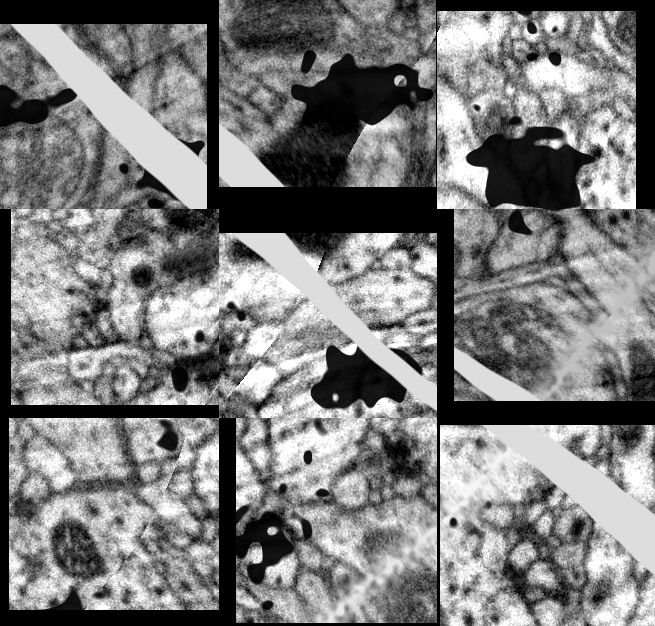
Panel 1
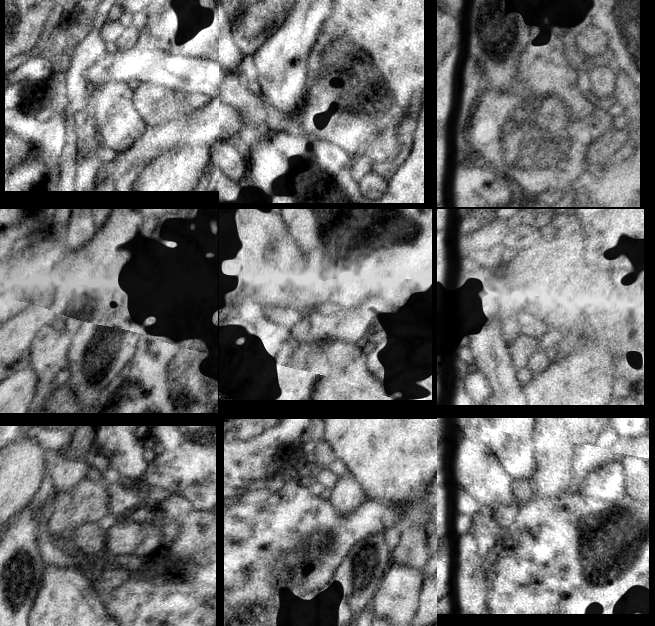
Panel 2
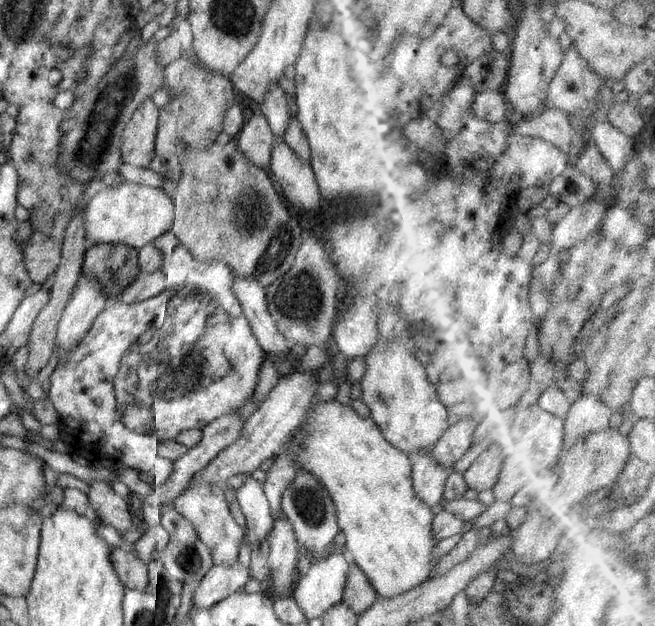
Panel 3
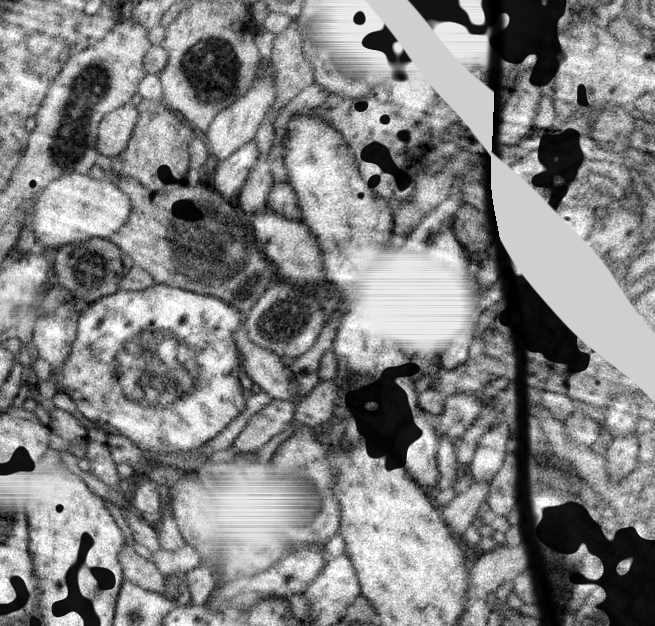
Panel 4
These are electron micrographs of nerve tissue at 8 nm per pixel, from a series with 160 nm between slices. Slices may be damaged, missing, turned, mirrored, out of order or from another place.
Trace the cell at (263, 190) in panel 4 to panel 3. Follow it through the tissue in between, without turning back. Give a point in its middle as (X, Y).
(275, 108)

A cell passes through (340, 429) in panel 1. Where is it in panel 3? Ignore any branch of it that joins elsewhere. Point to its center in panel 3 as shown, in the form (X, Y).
(388, 528)

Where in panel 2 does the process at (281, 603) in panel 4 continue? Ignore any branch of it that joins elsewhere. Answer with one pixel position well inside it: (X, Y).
(346, 496)

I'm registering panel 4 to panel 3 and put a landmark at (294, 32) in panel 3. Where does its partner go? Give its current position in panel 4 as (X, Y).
(279, 77)

